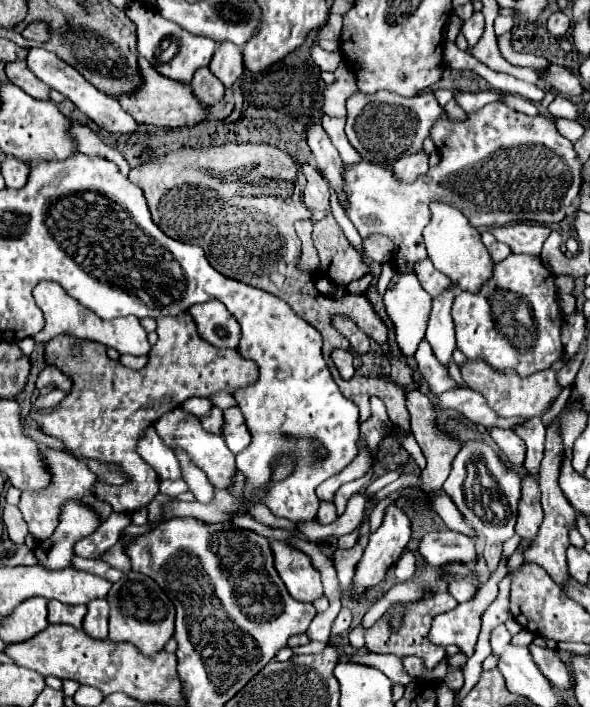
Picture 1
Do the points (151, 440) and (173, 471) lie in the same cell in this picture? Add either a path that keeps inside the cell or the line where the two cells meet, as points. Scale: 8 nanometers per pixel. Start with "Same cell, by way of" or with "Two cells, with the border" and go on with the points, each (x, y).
Same cell, by way of (173, 470)

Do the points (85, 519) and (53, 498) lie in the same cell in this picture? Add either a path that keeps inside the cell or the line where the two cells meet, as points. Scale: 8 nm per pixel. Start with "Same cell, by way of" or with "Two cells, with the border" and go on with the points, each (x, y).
Two cells, with the border (46, 541), (57, 529), (60, 507), (70, 499), (79, 499), (87, 503), (92, 510), (96, 510), (100, 514), (102, 521)

